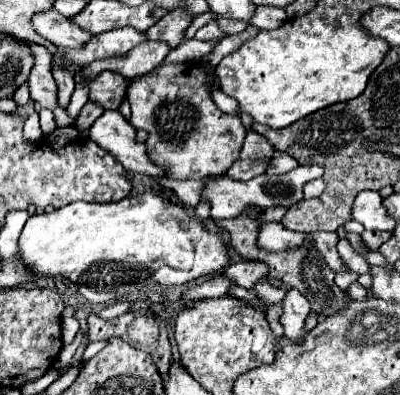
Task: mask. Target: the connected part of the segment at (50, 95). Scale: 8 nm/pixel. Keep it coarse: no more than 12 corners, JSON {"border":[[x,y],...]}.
{"border":[[23,41],[33,53],[31,99],[53,111],[57,127],[73,125],[57,103],[51,53]]}

